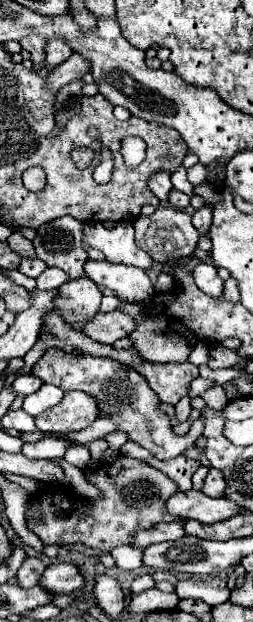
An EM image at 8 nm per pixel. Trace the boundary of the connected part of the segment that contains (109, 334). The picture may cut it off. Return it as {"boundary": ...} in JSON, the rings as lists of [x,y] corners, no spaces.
{"boundary":[[[113,310],[109,314],[97,312],[97,316],[89,324],[81,326],[81,332],[99,344],[113,344],[115,340],[125,338],[133,328],[135,320],[131,316]]]}

